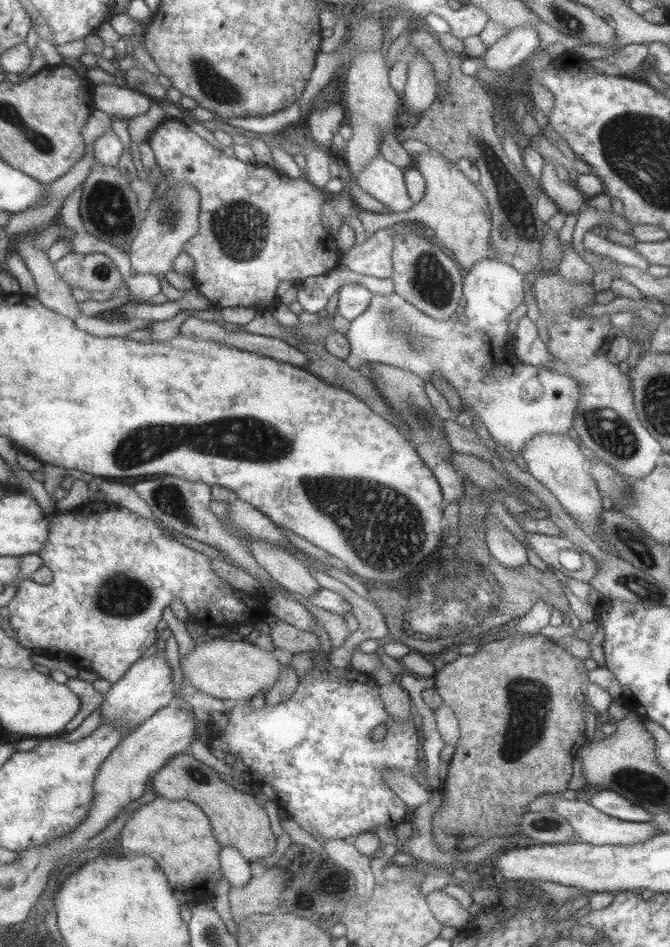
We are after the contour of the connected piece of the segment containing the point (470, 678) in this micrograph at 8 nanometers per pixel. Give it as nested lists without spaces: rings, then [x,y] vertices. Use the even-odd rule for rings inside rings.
[[[501,636],[494,637],[489,642],[479,645],[477,652],[468,655],[460,655],[456,660],[445,663],[445,665],[433,674],[434,687],[442,701],[448,705],[459,720],[460,738],[455,747],[454,754],[448,765],[448,774],[440,793],[443,792],[443,804],[440,810],[433,814],[432,836],[434,845],[448,856],[459,856],[472,851],[474,847],[488,842],[490,838],[502,838],[513,835],[520,837],[523,816],[529,811],[529,803],[537,796],[546,793],[559,793],[568,789],[568,782],[574,774],[572,762],[581,746],[586,743],[587,737],[584,733],[586,725],[584,713],[581,711],[579,702],[576,700],[576,692],[582,686],[588,685],[588,669],[584,666],[582,659],[576,658],[571,652],[564,650],[560,645],[544,636]]]

